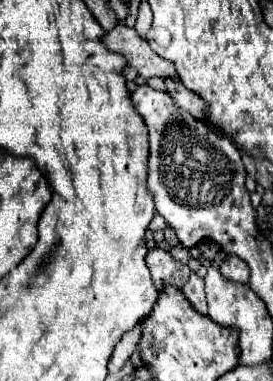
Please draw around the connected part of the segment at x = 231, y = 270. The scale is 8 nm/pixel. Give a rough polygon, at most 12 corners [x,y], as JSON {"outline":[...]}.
{"outline":[[228,256],[220,272],[234,282],[248,282],[250,268]]}

